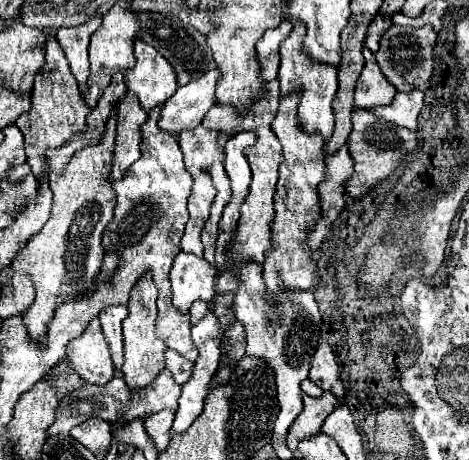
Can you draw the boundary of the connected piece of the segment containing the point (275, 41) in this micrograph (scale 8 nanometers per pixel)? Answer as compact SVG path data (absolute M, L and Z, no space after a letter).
M282 20L282 24L278 28L268 30L256 44L258 60L262 66L262 74L264 74L262 78L266 82L274 80L278 76L278 48L288 38L288 32L292 32L292 24L288 20Z

